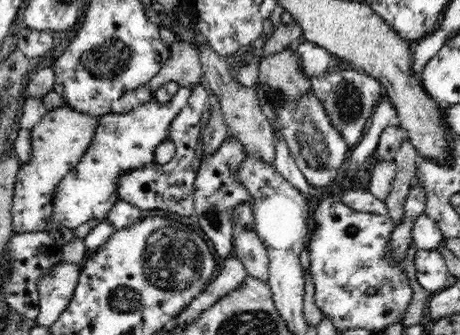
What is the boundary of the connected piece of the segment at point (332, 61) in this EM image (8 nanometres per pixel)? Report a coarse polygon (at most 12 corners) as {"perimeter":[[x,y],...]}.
{"perimeter":[[314,43],[295,53],[309,80],[339,69],[341,59]]}

